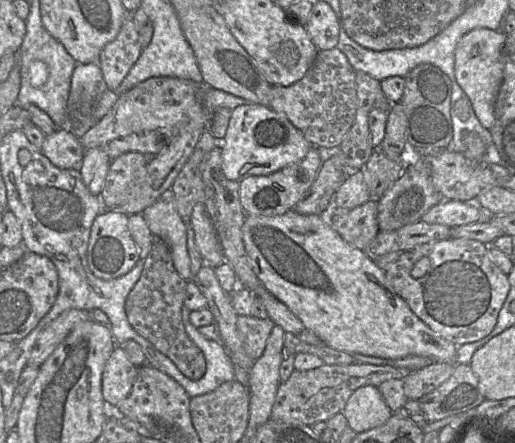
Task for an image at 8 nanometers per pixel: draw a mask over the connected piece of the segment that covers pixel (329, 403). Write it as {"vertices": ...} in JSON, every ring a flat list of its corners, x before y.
{"vertices":[[356,363,351,365,327,365,308,370,294,370,289,379,280,383,270,419,276,422,305,424,327,422,335,414,343,412,350,396,362,386,379,387,391,379,404,380,412,371,407,368,376,366]]}

